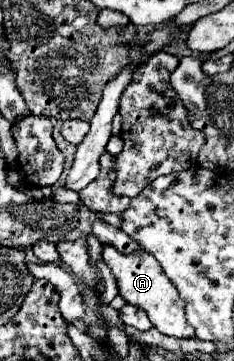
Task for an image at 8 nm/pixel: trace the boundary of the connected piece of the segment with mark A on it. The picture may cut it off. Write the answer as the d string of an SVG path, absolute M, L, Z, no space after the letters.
M102 245L102 259L112 269L112 275L118 281L120 295L128 303L144 309L158 331L172 337L194 337L194 329L186 323L184 317L184 301L180 299L172 281L164 275L164 271L160 271L160 263L156 263L152 255L148 255L142 249L134 251L132 255L124 255L122 251L116 251L112 245Z

